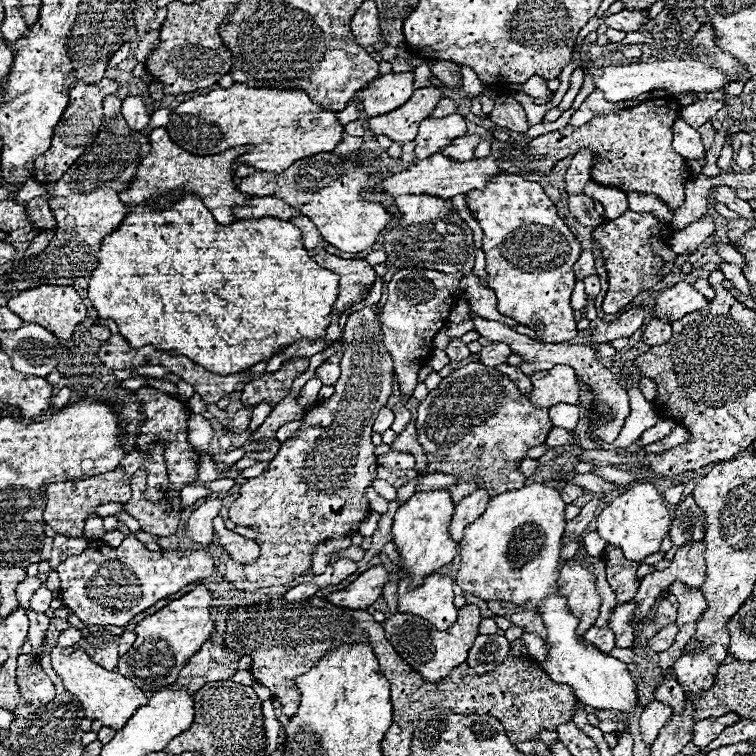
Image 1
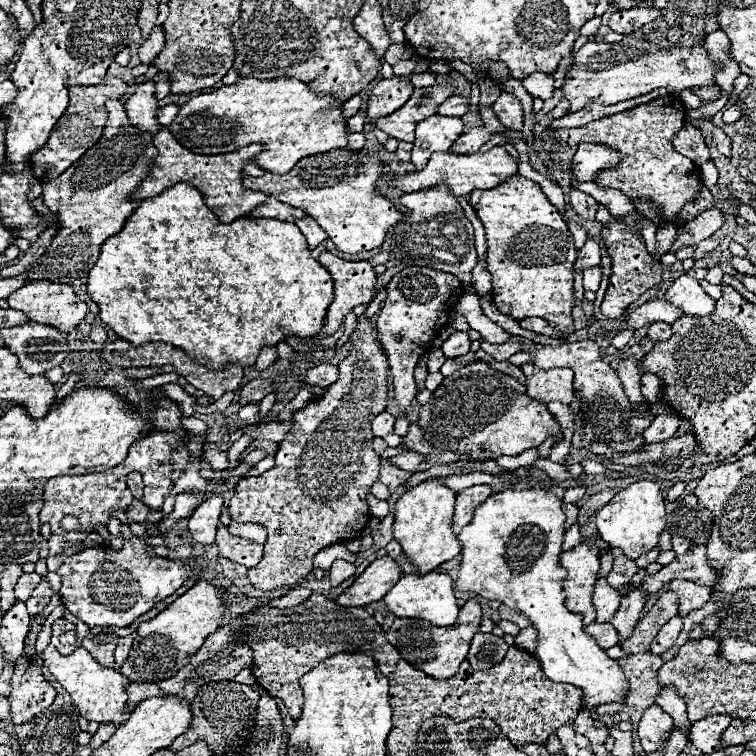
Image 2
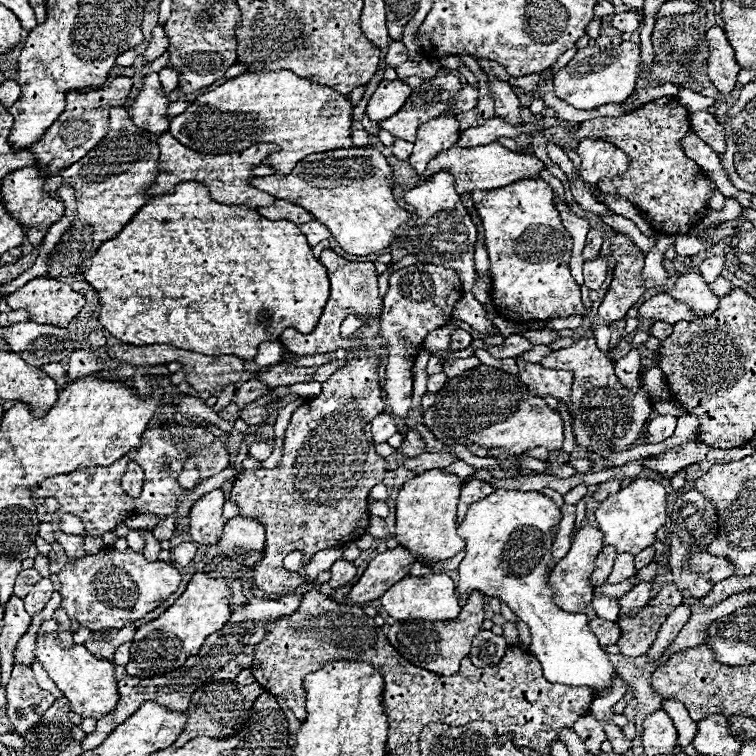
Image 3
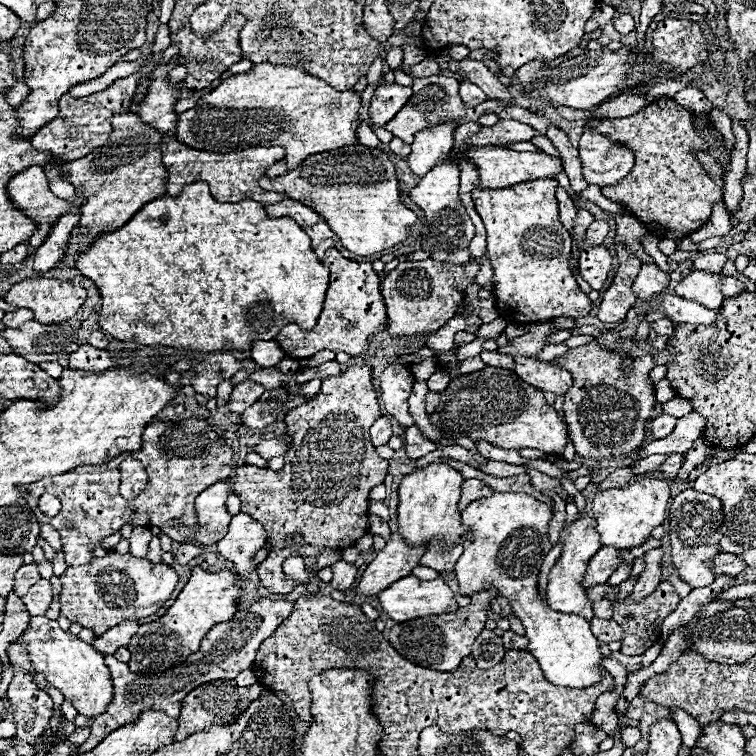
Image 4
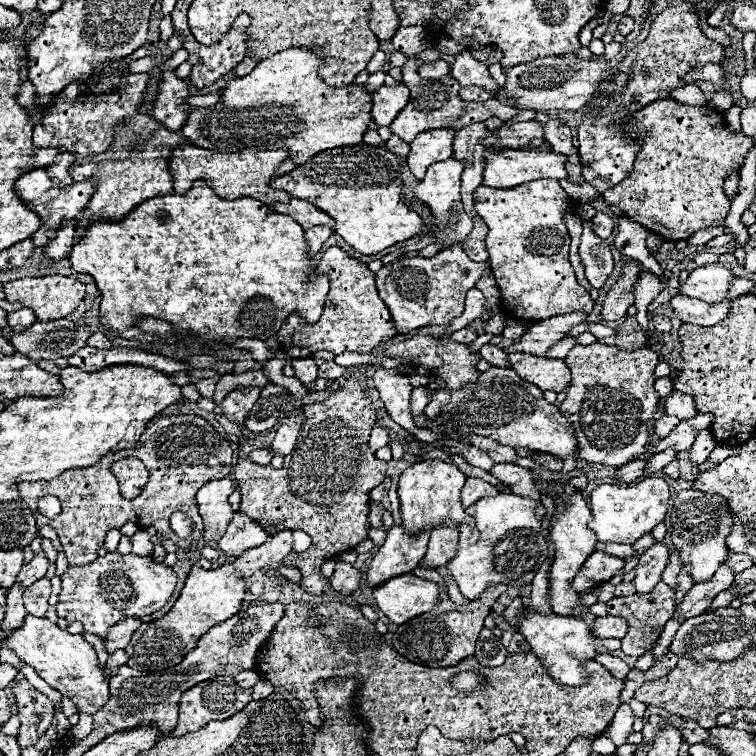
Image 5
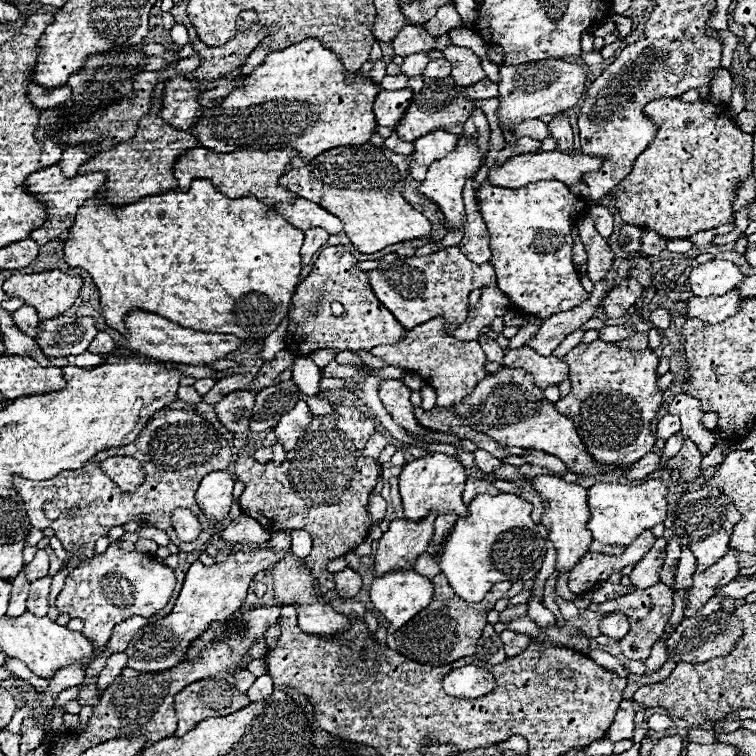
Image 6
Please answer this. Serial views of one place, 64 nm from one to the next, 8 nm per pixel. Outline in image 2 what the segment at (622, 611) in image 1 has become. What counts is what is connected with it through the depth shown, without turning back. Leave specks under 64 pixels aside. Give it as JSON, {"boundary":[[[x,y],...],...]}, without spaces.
{"boundary":[[[634,588],[628,596],[622,598],[620,608],[614,612],[610,624],[618,630],[618,644],[626,642],[636,626],[636,622],[640,620],[640,614],[644,610],[644,598],[642,598],[642,590]]]}

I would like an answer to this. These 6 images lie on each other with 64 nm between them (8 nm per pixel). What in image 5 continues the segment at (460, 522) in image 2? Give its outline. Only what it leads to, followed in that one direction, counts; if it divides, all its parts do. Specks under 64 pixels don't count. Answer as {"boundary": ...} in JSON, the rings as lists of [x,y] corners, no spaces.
{"boundary":[[[468,478],[466,484],[464,484],[464,488],[462,488],[462,492],[460,492],[460,500],[462,500],[462,506],[470,506],[478,498],[494,496],[494,494],[498,494],[498,490],[492,484],[484,482],[480,478]]]}

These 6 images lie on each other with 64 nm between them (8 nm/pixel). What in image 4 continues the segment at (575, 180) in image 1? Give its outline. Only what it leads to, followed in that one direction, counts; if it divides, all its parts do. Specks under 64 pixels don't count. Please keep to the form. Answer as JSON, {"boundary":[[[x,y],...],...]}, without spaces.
{"boundary":[[[584,130],[578,150],[588,184],[608,186],[626,178],[634,166],[634,154],[628,148],[594,130]]]}

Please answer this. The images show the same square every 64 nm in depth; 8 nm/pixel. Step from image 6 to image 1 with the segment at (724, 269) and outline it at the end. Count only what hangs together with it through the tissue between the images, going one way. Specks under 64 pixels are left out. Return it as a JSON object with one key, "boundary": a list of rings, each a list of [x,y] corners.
{"boundary":[[[678,282],[676,286],[664,290],[658,294],[658,298],[654,300],[654,318],[662,320],[662,322],[674,322],[686,314],[690,314],[690,310],[702,310],[706,308],[706,298],[694,290],[692,284],[686,282]]]}

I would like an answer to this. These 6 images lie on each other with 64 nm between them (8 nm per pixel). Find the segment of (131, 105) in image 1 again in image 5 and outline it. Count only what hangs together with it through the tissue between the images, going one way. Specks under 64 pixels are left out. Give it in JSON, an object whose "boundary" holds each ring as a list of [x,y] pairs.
{"boundary":[[[164,70],[160,78],[160,88],[154,98],[152,108],[148,110],[148,116],[156,122],[160,122],[164,128],[178,132],[180,126],[186,122],[186,114],[190,112],[188,106],[184,106],[184,100],[188,98],[188,82],[176,78],[172,72]]]}

